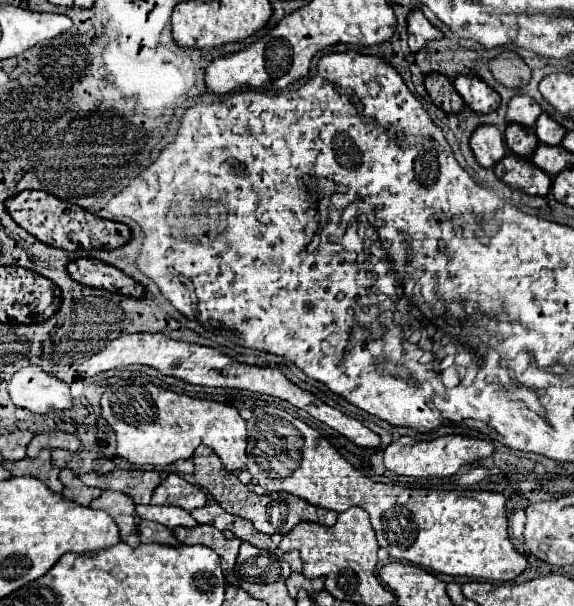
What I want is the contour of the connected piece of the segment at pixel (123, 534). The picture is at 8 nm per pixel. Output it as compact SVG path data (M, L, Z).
M104 491L96 501L92 501L90 505L92 509L104 509L118 525L120 529L120 541L130 545L130 547L138 547L138 517L134 511L134 501L130 497L124 497L122 493L116 491Z

